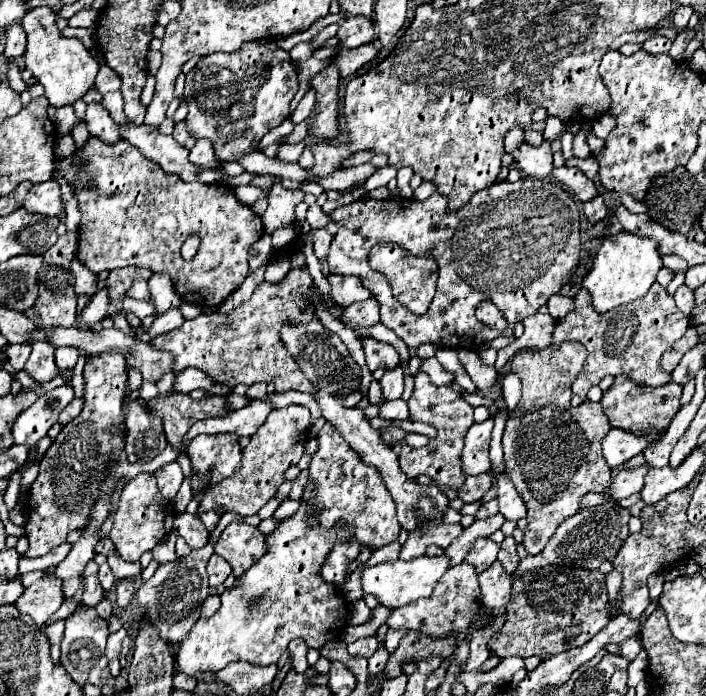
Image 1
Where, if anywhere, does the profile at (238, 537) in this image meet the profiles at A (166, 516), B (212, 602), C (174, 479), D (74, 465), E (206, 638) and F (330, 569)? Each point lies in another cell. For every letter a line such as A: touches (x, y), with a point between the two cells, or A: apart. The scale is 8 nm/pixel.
A: apart
B: apart
C: apart
D: apart
E: touches (259, 559)
F: apart

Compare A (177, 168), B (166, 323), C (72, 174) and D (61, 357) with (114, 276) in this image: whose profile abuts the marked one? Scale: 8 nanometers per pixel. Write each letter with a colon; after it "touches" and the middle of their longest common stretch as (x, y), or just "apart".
A: apart
B: apart
C: touches (134, 267)
D: apart

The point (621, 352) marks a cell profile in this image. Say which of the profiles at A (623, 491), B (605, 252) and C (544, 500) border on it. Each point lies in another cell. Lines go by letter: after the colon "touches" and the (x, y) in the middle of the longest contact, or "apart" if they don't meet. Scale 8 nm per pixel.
A: apart
B: touches (617, 305)
C: touches (579, 373)

